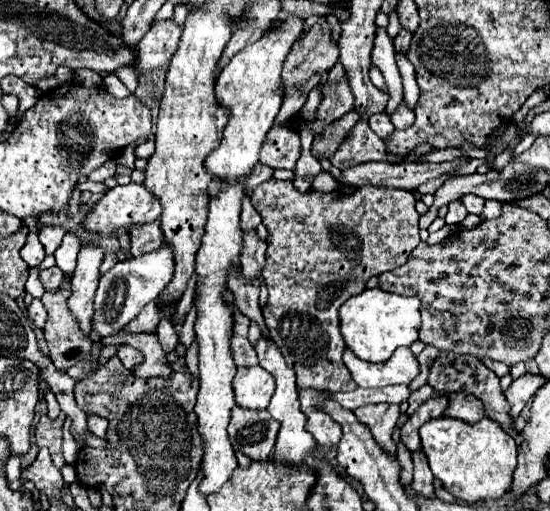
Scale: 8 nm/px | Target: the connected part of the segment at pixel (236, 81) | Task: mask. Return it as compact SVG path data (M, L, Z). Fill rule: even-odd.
M287 17L273 35L261 37L257 43L239 51L229 65L223 69L223 75L217 77L215 83L215 99L221 107L229 109L229 121L223 131L221 145L207 155L205 169L213 179L221 181L221 191L209 199L205 233L201 237L201 247L195 255L195 339L199 345L199 393L195 403L197 413L197 431L203 439L203 481L199 489L203 495L217 493L231 473L239 467L235 451L229 441L227 425L231 417L231 409L235 407L233 395L233 375L237 365L233 363L231 337L233 337L233 309L225 299L229 273L239 273L241 269L241 249L243 249L243 231L239 227L241 215L241 199L245 197L245 179L251 175L255 163L259 161L259 151L265 141L269 127L273 125L275 115L283 103L283 87L281 87L281 67L291 49L291 45L303 33L303 21L299 17Z

